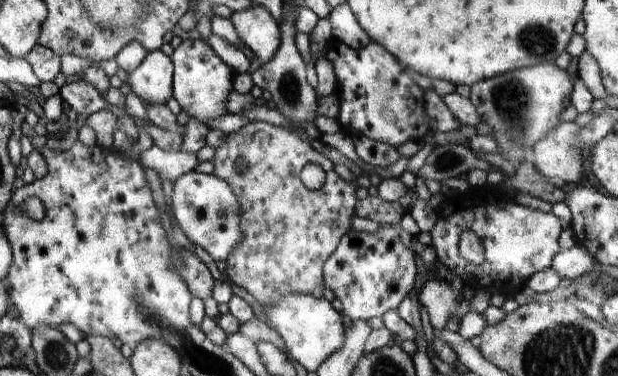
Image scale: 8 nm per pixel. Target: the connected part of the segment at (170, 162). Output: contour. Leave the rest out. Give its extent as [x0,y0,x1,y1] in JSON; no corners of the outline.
[139,144,201,183]

